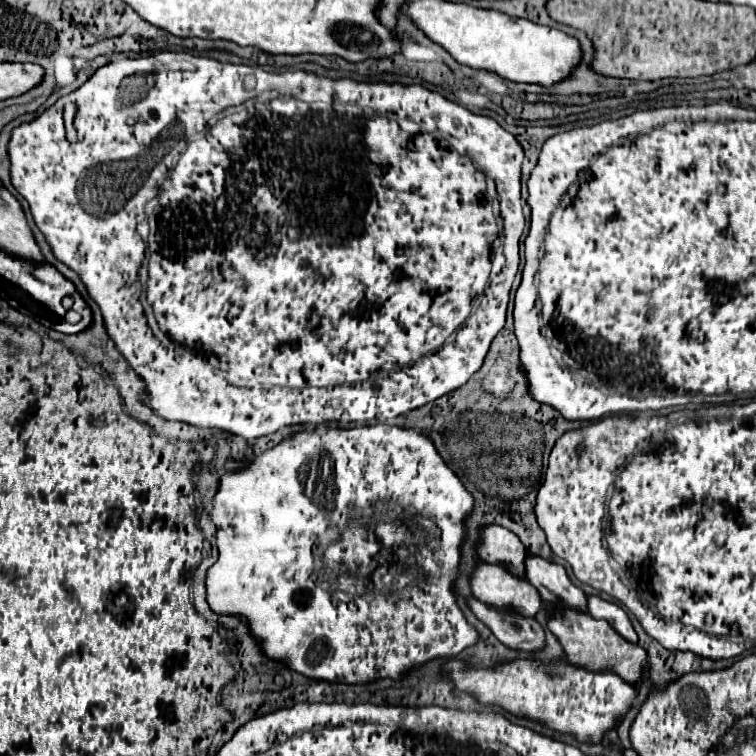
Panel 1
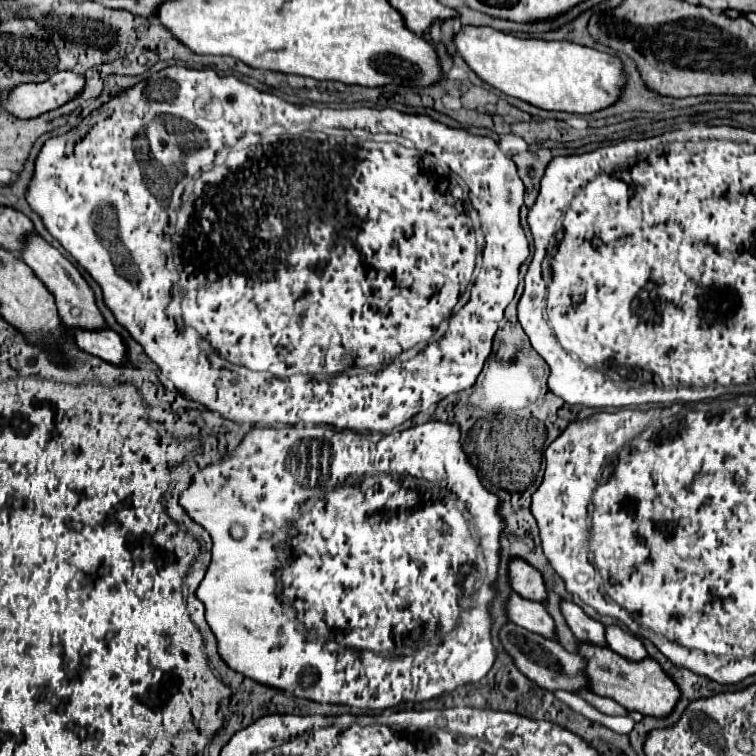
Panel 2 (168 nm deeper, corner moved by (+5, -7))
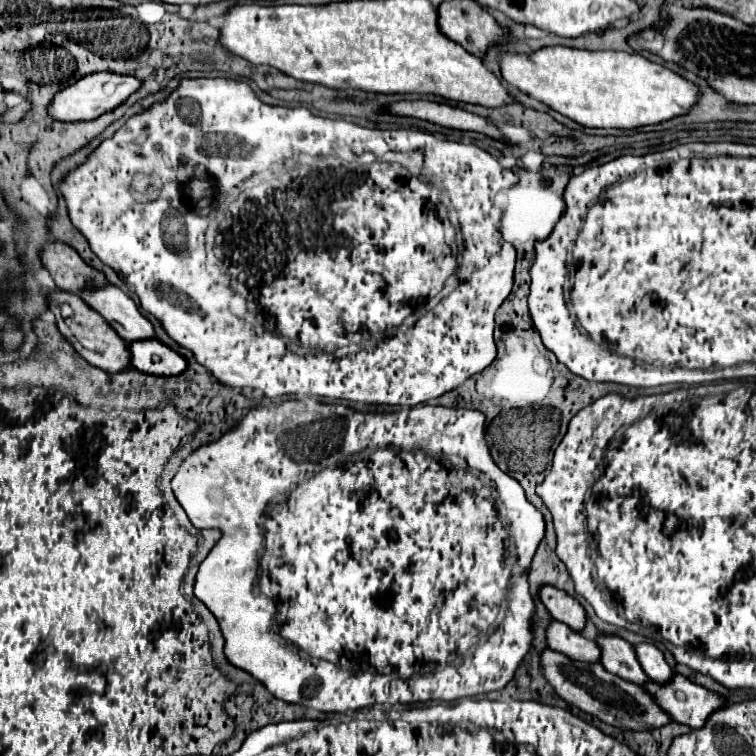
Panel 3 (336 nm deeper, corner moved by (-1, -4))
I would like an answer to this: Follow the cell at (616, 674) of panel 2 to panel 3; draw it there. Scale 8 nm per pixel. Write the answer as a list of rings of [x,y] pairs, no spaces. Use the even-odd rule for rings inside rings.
[[[680,673],[672,675],[672,681],[668,681],[666,685],[648,681],[644,689],[652,695],[656,705],[660,705],[660,709],[674,721],[690,725],[694,729],[702,727],[708,719],[708,713],[722,705],[722,697],[718,693],[692,683]]]

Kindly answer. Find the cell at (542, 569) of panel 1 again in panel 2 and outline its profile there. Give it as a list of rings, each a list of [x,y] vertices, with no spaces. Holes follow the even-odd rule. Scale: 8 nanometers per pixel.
[[[562,602],[562,612],[564,612],[566,622],[572,628],[574,636],[580,642],[592,642],[598,646],[606,646],[604,626],[600,622],[592,620],[590,616],[586,616],[580,606],[576,606],[574,602]]]

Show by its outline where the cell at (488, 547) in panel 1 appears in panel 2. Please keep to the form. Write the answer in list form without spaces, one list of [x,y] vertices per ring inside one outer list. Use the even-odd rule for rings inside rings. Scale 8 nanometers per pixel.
[[[514,558],[510,562],[510,582],[512,582],[512,588],[526,600],[546,602],[548,598],[542,574],[534,566],[526,564],[524,560]]]

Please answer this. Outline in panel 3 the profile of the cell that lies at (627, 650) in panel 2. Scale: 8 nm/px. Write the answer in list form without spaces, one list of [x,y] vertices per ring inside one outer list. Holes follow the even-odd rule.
[[[638,643],[634,645],[634,651],[644,673],[650,679],[654,679],[656,683],[668,683],[668,679],[672,677],[672,669],[658,647],[654,647],[652,643]]]

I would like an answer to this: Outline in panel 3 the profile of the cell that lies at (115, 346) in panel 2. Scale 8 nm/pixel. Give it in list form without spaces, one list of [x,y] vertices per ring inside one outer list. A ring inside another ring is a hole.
[[[138,339],[128,343],[130,367],[148,375],[180,375],[186,359],[156,339]]]

